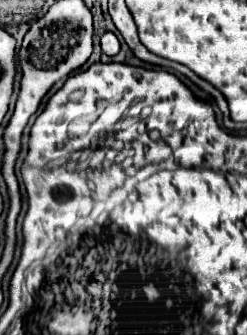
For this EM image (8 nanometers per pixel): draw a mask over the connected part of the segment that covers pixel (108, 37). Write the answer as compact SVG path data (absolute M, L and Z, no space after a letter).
M104 32L100 44L102 44L102 52L106 56L116 56L120 52L120 42L118 42L118 38L112 32Z

